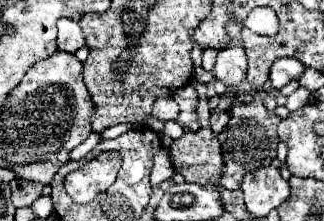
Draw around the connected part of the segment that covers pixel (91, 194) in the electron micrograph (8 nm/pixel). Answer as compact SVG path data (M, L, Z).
M103 151L77 171L71 171L65 177L65 189L73 201L89 203L115 183L119 167L121 155L117 151Z

